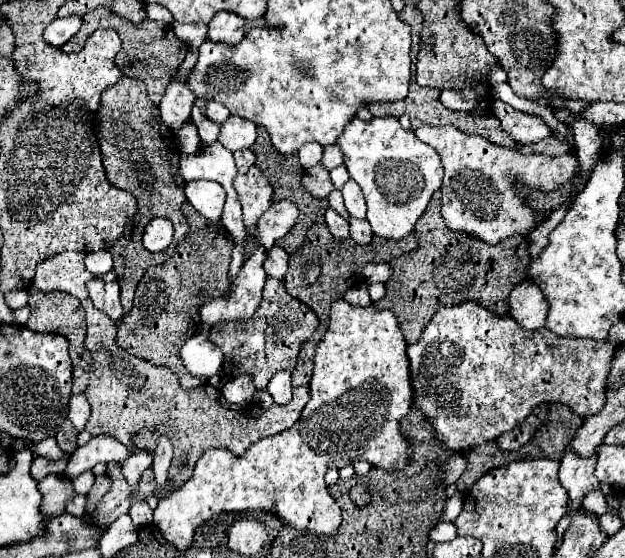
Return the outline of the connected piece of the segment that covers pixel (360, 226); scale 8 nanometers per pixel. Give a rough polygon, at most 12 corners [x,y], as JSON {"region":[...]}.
{"region":[[347,217],[351,237],[367,245],[373,237],[367,219]]}

